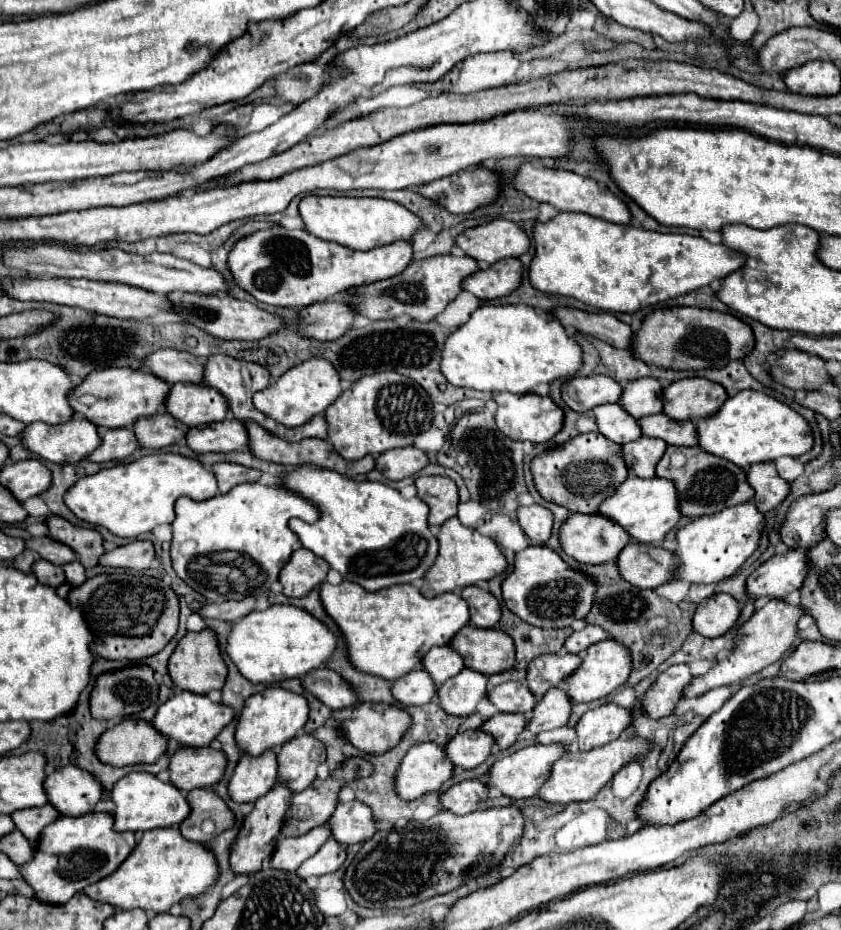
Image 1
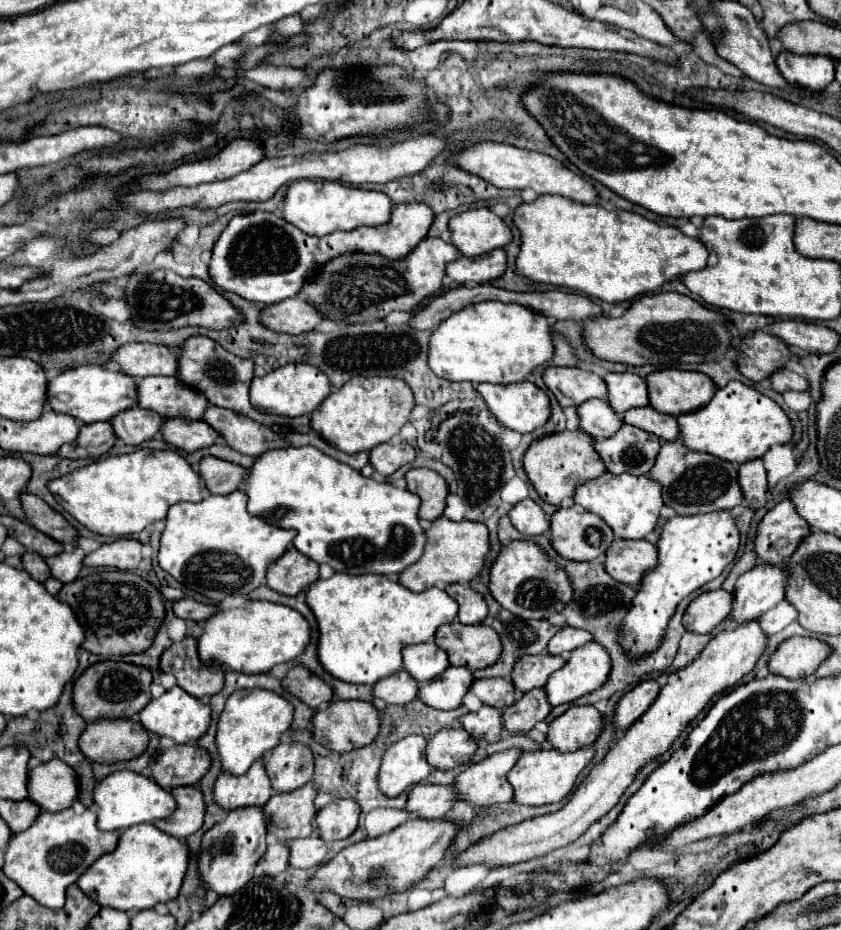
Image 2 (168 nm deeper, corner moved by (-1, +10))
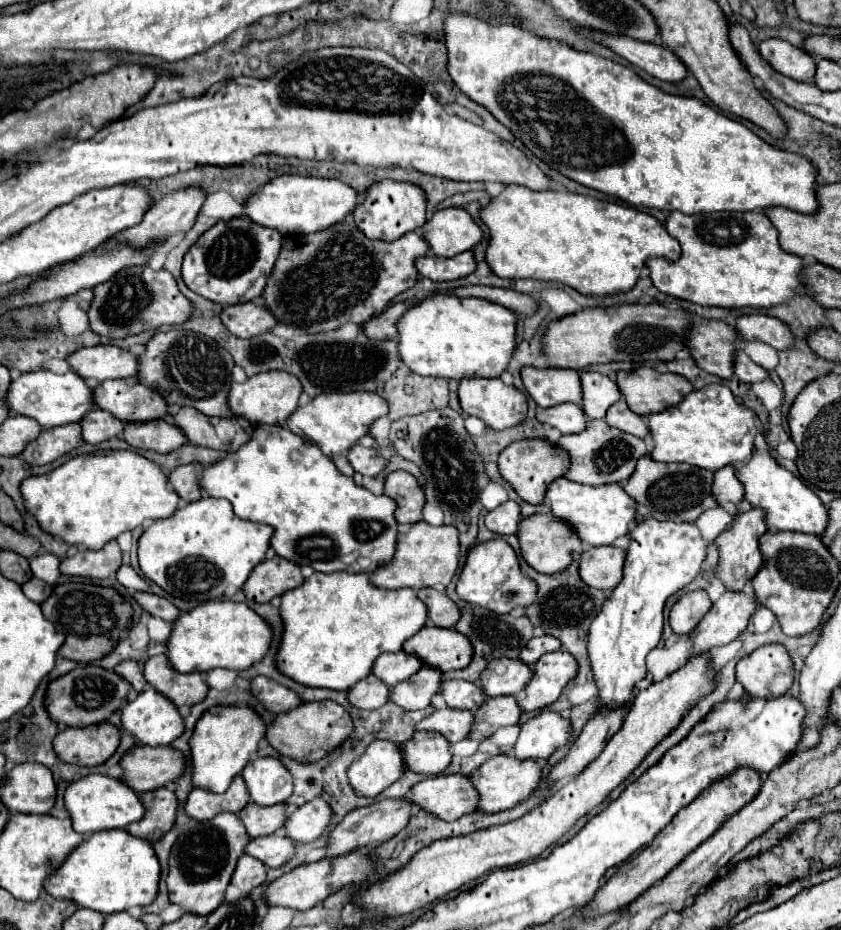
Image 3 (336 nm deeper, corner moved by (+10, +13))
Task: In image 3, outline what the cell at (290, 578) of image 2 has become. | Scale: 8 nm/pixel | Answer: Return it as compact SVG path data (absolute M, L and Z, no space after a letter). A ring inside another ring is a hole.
M274 556L270 560L262 560L252 570L242 590L248 600L266 604L272 598L278 598L284 592L300 586L302 582L304 576L300 572L300 566L296 566L294 562L286 562L280 556Z

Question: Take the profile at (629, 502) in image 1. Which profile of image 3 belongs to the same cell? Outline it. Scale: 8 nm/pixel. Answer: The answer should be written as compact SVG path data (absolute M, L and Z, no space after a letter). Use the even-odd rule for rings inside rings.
M556 478L546 488L546 500L550 500L550 510L554 518L564 520L574 528L578 538L588 546L608 546L616 538L626 536L634 528L634 512L636 502L618 486L618 484L606 484L606 486L588 486L570 482L566 478Z

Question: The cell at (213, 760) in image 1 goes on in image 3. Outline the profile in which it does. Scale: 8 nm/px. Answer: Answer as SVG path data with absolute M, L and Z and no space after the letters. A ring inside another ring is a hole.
M132 746L120 760L122 776L120 780L136 790L136 794L150 792L168 782L174 782L184 772L184 756L172 746Z

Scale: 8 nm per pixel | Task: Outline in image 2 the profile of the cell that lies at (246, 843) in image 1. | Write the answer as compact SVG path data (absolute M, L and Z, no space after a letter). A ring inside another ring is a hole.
M261 807L235 809L229 811L227 819L203 835L201 853L199 853L199 873L207 891L215 891L221 897L237 893L255 873L259 857L265 853L265 835L267 835L267 817L263 817Z

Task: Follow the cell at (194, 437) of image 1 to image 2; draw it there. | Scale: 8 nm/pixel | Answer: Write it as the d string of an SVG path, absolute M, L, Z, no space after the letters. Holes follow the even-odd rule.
M165 419L161 427L161 435L167 443L183 449L187 453L209 447L217 441L219 433L211 429L205 421L183 421L183 419Z

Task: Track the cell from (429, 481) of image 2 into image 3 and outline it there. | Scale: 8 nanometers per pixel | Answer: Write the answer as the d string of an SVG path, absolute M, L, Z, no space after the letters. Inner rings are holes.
M404 470L390 472L384 482L384 494L396 502L394 518L400 524L416 524L422 520L424 492L412 474Z

